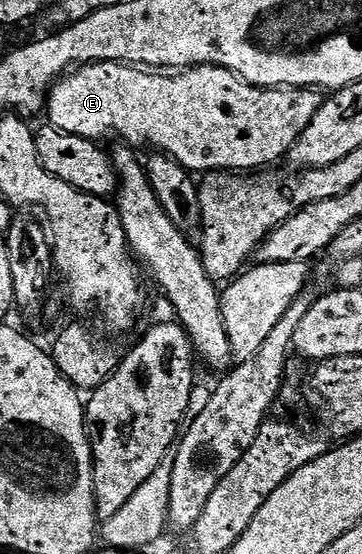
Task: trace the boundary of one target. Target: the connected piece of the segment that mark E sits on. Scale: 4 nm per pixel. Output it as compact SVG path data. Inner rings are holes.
M89 63L80 66L74 73L67 73L55 79L49 90L49 102L45 107L46 122L52 127L61 129L65 133L73 133L77 137L85 137L96 141L104 141L110 135L120 135L122 142L128 147L141 149L151 147L152 152L172 155L186 171L192 173L210 173L212 171L230 171L232 173L251 173L256 169L267 169L270 163L275 163L279 158L286 156L291 146L299 140L301 133L313 121L317 109L323 104L324 96L318 90L306 87L255 87L247 83L239 75L234 75L224 67L214 67L200 63L198 67L185 67L172 70L170 73L156 73L151 69L144 69L139 65L130 63Z

